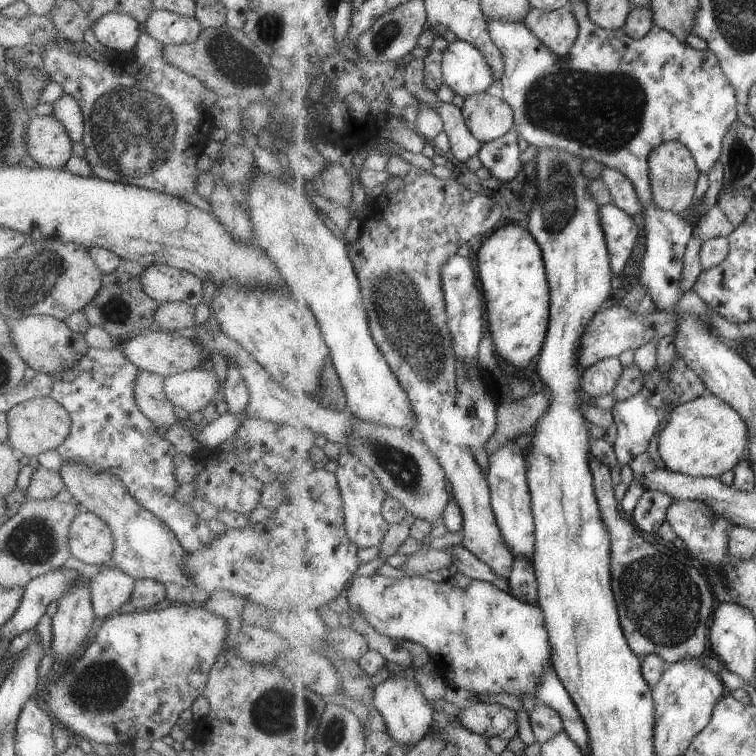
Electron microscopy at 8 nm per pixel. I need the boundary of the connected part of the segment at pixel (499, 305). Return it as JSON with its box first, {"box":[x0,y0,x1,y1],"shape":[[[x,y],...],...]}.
{"box":[477,222,550,372],"shape":[[[511,222],[505,228],[498,226],[494,230],[494,233],[479,247],[477,258],[478,278],[486,302],[486,315],[495,348],[493,354],[497,354],[503,361],[511,364],[511,372],[513,368],[523,370],[533,362],[535,356],[541,355],[550,326],[550,284],[547,279],[543,250],[527,226]]]}

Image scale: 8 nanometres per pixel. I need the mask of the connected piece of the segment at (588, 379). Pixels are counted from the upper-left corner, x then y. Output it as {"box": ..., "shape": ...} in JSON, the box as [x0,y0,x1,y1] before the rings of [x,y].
{"box":[582,358,625,398],"shape":[[[619,358],[604,359],[585,370],[582,388],[588,393],[588,396],[594,398],[614,393],[625,370]]]}

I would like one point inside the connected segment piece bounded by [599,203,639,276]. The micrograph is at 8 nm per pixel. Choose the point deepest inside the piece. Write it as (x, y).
(622, 233)

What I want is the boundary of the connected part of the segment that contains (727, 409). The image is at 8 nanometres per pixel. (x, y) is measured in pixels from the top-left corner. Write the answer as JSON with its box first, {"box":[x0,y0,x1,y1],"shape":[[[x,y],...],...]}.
{"box":[657,392,749,478],"shape":[[[708,392],[702,397],[677,406],[670,413],[664,430],[660,432],[657,451],[666,468],[672,472],[691,477],[716,478],[725,474],[727,470],[734,470],[738,466],[742,455],[749,447],[749,434],[748,425],[742,415],[721,398]]]}

